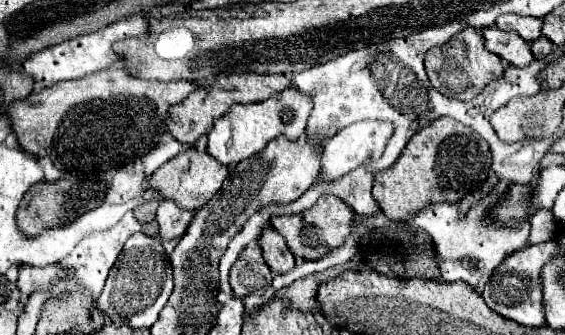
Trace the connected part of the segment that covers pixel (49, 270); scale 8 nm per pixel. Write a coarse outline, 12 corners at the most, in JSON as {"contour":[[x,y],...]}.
{"contour":[[59,265],[19,267],[17,287],[23,301],[47,291],[55,279],[71,279]]}

